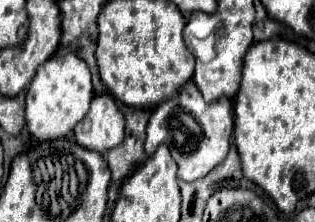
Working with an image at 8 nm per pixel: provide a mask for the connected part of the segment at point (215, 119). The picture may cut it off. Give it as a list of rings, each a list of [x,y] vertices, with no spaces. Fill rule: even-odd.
[[[190,80],[188,84],[184,84],[184,90],[180,90],[178,96],[164,100],[162,104],[156,106],[146,128],[148,138],[144,148],[148,154],[152,154],[160,144],[166,144],[172,152],[172,158],[180,166],[180,180],[194,182],[204,178],[216,164],[220,164],[226,158],[232,138],[232,126],[234,126],[232,100],[220,98],[208,104],[200,96],[196,84]]]

